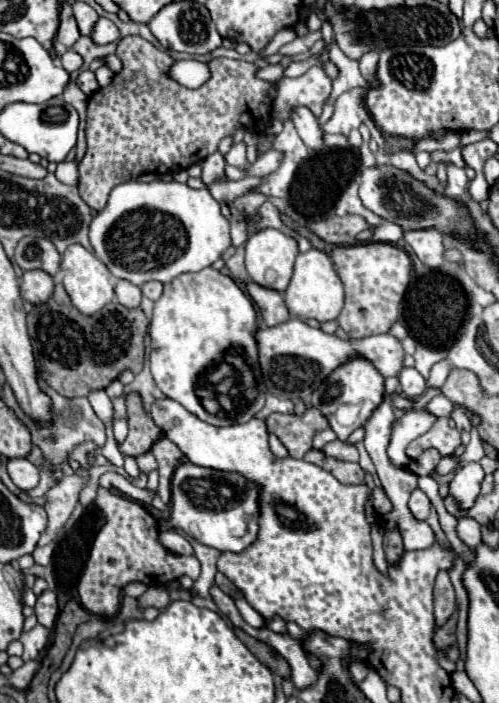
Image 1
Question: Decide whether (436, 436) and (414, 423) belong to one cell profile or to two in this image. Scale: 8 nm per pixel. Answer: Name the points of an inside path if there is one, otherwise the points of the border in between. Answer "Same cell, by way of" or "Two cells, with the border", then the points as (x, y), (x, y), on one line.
Two cells, with the border (410, 459), (406, 454), (408, 444), (418, 438), (418, 436), (428, 432), (436, 421), (436, 417)

